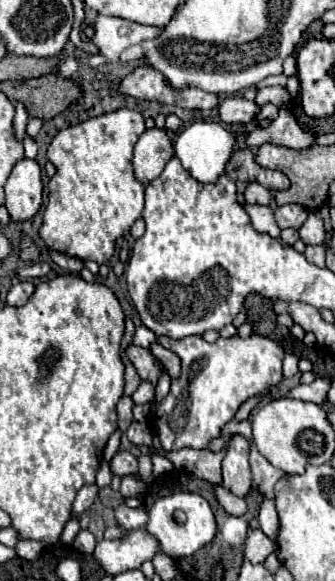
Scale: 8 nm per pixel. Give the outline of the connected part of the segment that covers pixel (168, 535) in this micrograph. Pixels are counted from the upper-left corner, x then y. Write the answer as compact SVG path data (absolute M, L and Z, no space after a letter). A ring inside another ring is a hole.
M176 492L164 498L158 498L154 502L154 506L148 510L150 520L146 524L146 530L150 534L156 534L160 548L164 550L164 554L172 556L172 558L180 558L180 556L192 556L196 550L200 550L202 546L210 544L212 538L216 536L216 518L214 512L210 508L210 504L200 496L200 494L192 494L192 492ZM176 510L182 510L186 514L186 522L184 524L176 524L172 514Z

